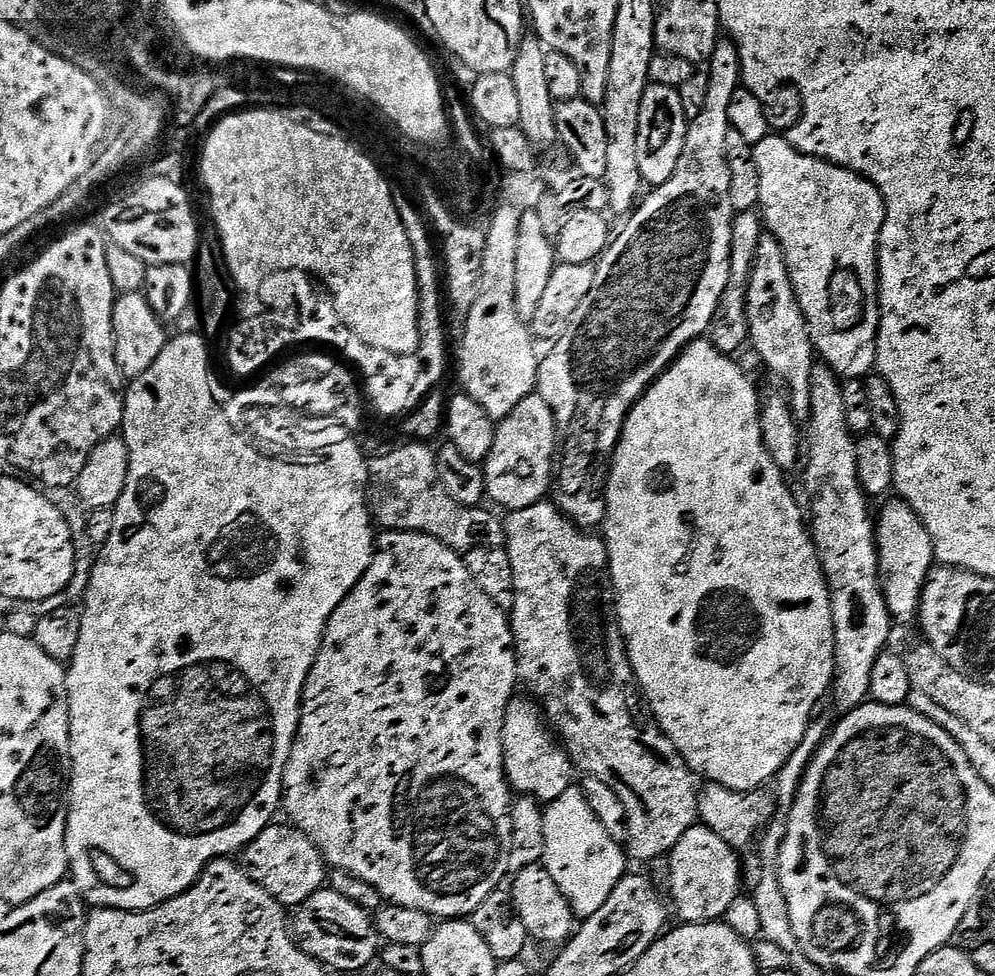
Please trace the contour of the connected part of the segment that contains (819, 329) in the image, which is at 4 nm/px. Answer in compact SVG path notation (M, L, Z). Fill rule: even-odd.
M769 134L754 146L760 175L763 223L784 248L788 273L796 288L800 309L808 320L819 359L845 381L867 377L876 366L876 338L880 334L880 235L884 229L884 195L858 172L804 156L783 135Z

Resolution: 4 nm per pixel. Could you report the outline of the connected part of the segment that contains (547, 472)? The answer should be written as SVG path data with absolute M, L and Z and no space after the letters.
M539 394L522 398L518 406L499 421L493 449L482 464L487 486L487 499L501 504L508 512L517 512L526 506L534 506L554 484L554 461L558 456L558 425L552 408Z

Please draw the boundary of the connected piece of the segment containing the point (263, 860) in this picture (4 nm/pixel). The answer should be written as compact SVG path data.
M280 823L269 824L262 834L258 834L258 838L251 840L239 853L238 863L241 870L251 880L258 882L258 886L262 886L262 890L270 893L279 904L299 906L325 887L330 872L324 855L316 849L315 842L305 832L287 823Z

